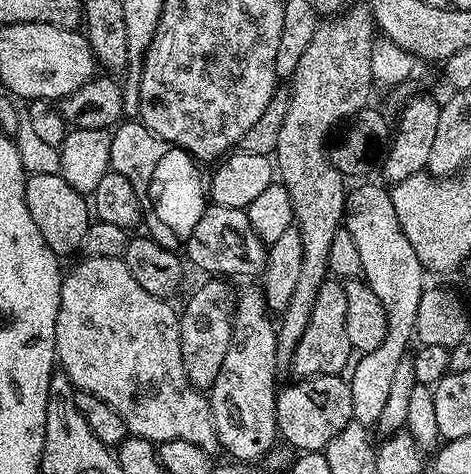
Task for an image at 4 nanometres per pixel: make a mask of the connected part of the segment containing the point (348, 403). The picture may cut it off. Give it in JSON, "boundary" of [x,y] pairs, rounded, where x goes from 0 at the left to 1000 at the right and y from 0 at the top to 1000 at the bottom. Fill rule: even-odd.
{"boundary":[[[726,789],[718,791],[669,791],[662,800],[635,800],[618,804],[609,819],[594,823],[584,838],[584,905],[590,924],[599,928],[611,945],[628,954],[684,951],[749,888],[749,844],[743,827],[739,802]]]}

